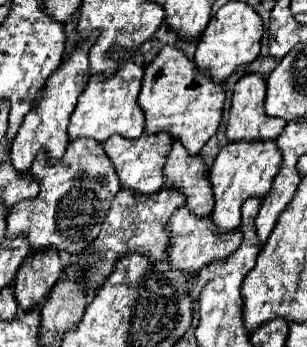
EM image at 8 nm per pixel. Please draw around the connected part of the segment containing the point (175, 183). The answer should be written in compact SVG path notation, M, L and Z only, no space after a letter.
M174 141L172 153L164 167L166 185L176 187L186 195L186 205L192 213L206 217L212 213L212 187L208 183L208 167L200 155L188 155L180 141Z

